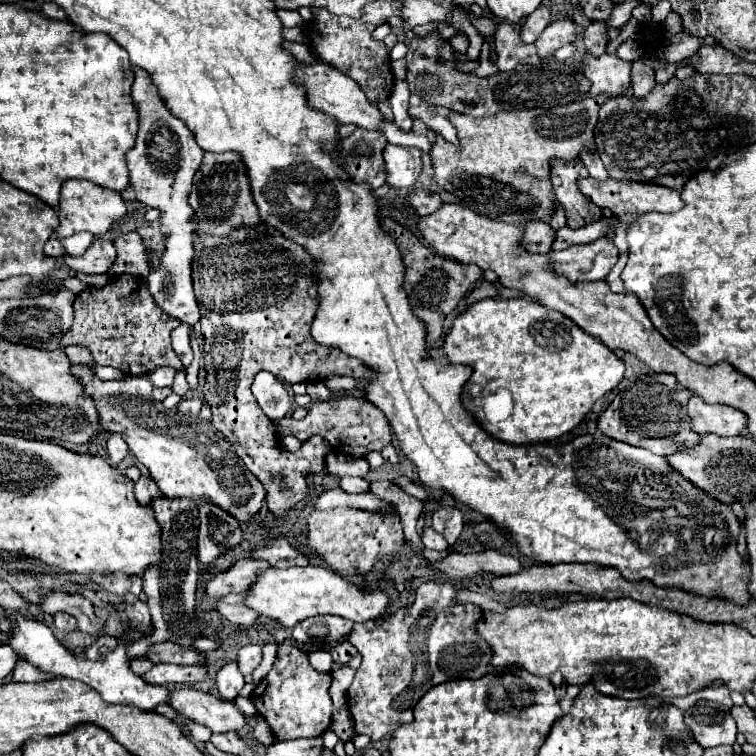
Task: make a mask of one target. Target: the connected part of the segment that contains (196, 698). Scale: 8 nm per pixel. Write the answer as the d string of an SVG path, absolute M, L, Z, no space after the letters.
M190 687L172 689L172 709L206 725L214 733L240 731L246 725L246 717L232 701Z

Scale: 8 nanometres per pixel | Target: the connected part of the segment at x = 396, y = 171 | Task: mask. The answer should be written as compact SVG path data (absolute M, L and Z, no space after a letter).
M388 143L384 147L384 163L386 183L396 189L412 187L422 171L422 155L416 147L396 147Z

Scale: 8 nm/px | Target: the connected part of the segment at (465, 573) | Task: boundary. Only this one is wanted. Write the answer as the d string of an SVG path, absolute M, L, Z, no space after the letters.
M480 551L480 553L450 553L446 559L428 563L432 569L438 569L452 579L472 577L476 573L496 573L496 575L510 575L522 569L518 557L502 555L498 551Z

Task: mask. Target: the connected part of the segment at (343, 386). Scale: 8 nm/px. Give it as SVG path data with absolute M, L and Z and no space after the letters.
M332 375L324 381L324 384L332 391L338 392L342 390L356 389L358 386L357 380L352 377Z

